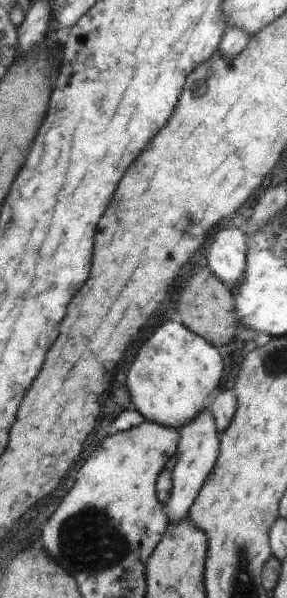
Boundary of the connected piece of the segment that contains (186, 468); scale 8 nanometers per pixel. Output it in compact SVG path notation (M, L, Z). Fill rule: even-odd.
M209 409L200 411L200 414L186 426L178 429L180 441L177 451L176 466L172 469L173 491L165 505L165 511L171 524L178 524L188 517L190 507L195 503L199 490L217 461L220 450L220 436L213 414Z

